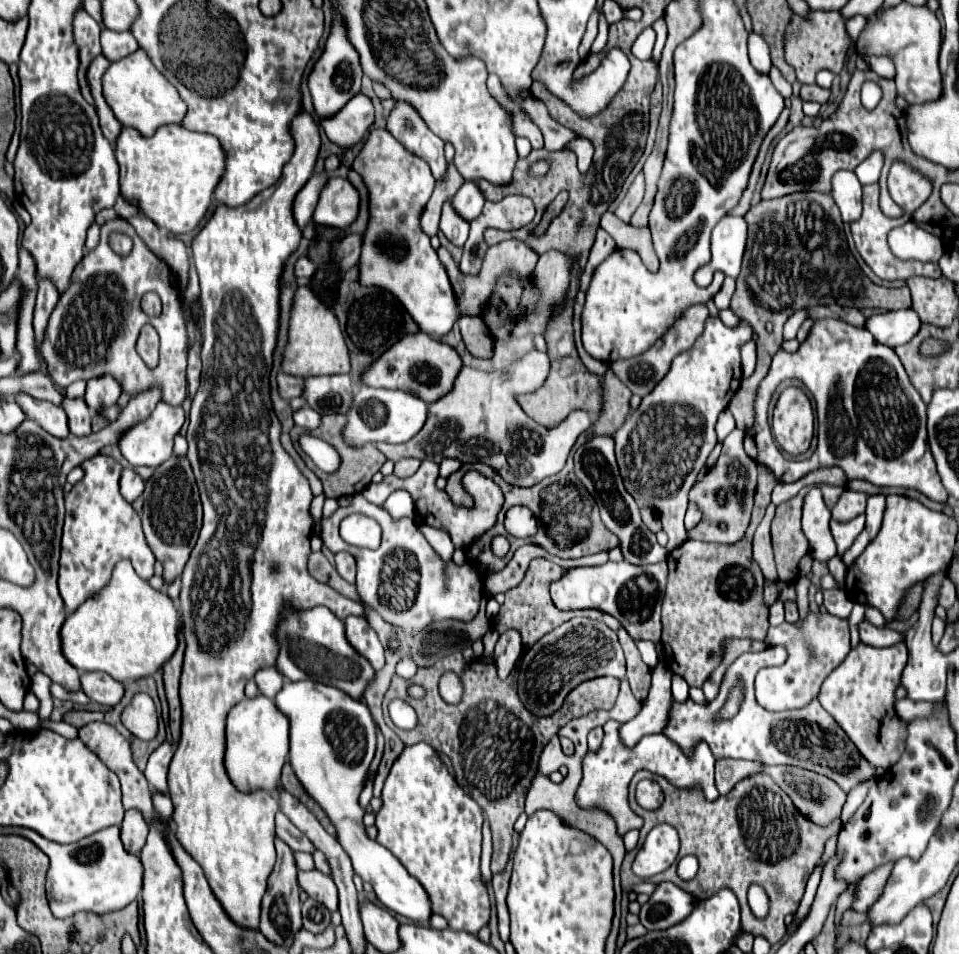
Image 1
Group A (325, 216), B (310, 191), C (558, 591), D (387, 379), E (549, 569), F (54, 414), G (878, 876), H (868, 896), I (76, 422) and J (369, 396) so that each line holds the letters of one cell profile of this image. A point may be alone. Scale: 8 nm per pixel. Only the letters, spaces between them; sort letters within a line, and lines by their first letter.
A
B
C
D
E
F
G H
I
J

